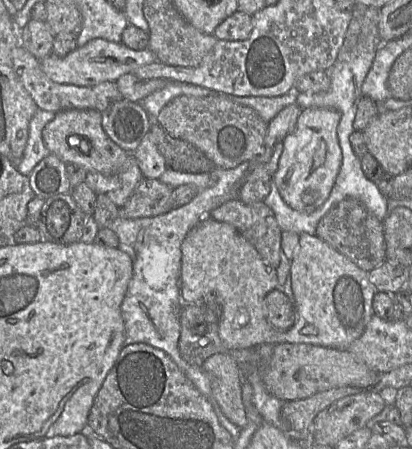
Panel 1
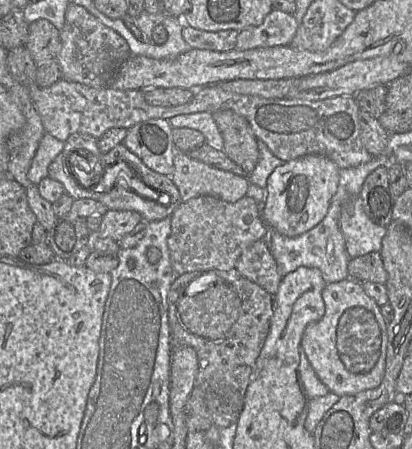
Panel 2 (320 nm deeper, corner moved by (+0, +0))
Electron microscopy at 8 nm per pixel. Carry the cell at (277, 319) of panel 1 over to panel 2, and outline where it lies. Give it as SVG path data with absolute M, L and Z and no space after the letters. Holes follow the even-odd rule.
M235 268L220 271L194 271L176 276L167 296L168 322L170 327L171 352L182 346L192 347L198 359L198 372L193 389L185 405L188 431L205 432L212 426L212 412L221 412L231 424L235 423L243 408L244 397L249 385L256 360L270 330L274 297L256 283L242 276ZM219 278L230 284L241 299L238 319L218 340L210 340L194 335L187 330L179 317L177 301L184 294L199 293L196 280L207 281Z

